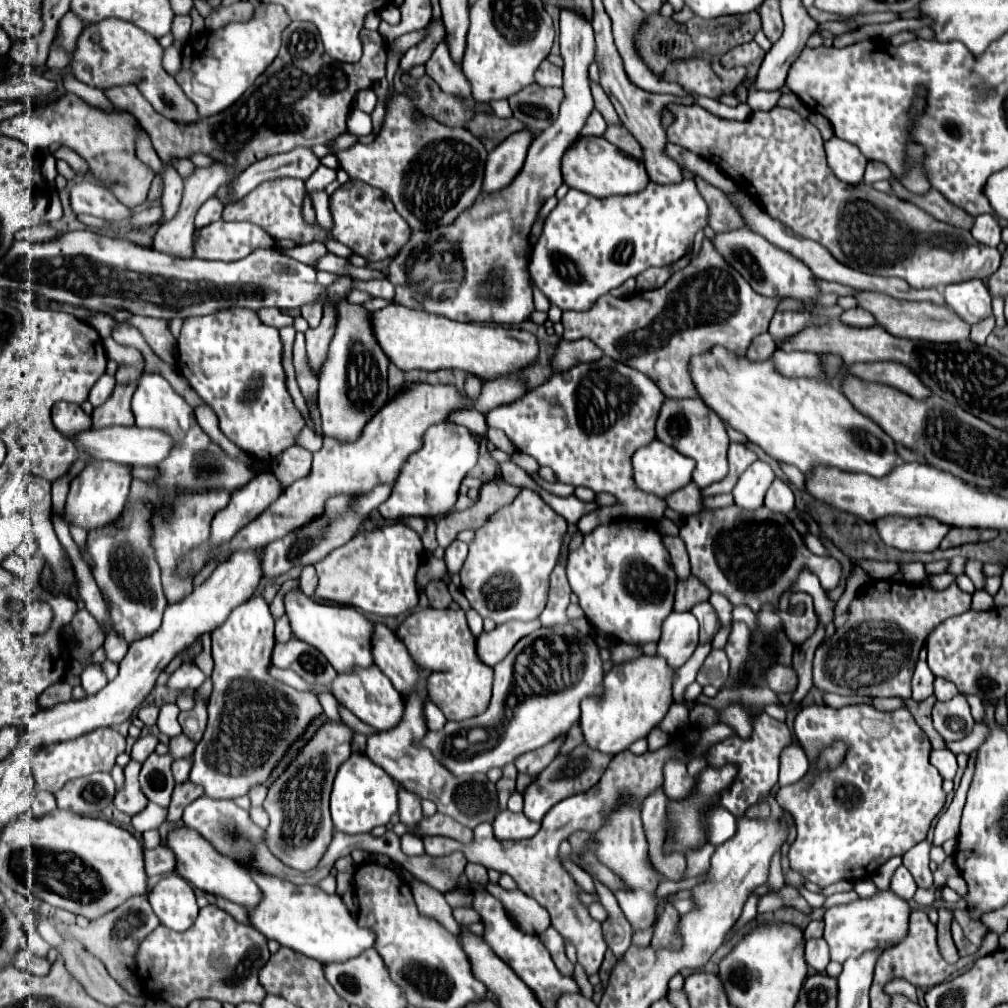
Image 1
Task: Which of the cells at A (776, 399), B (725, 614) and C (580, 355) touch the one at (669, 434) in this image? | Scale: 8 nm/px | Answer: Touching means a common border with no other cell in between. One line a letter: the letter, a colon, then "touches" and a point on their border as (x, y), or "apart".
A: touches (714, 410)
B: apart
C: apart

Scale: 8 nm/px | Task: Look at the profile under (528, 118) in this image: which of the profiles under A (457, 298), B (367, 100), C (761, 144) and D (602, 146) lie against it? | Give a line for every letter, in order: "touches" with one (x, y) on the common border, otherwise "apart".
A: touches (558, 111)
B: apart
C: apart
D: apart

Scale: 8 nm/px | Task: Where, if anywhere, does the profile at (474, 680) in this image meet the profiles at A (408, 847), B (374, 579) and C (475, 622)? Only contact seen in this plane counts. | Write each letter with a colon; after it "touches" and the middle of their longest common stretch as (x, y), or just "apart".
A: apart
B: touches (409, 612)
C: touches (469, 626)

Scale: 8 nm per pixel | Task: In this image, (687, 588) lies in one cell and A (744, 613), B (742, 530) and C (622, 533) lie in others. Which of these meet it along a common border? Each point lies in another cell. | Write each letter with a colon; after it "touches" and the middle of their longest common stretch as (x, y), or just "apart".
A: apart
B: touches (702, 582)
C: touches (674, 595)

